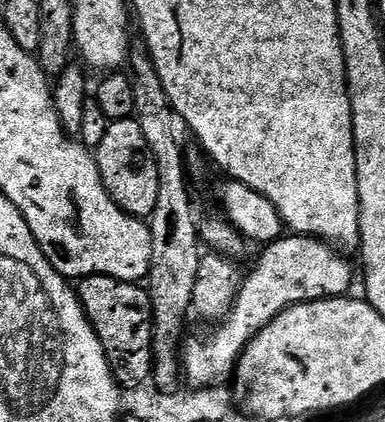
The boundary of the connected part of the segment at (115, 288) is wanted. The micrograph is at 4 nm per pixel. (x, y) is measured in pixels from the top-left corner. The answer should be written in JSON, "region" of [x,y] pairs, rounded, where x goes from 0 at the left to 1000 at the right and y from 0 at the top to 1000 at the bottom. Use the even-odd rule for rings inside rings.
{"region":[[[247,649],[231,659],[205,661],[203,704],[218,746],[229,754],[229,765],[244,777],[255,806],[281,846],[281,860],[291,874],[291,889],[301,896],[314,927],[358,919],[369,903],[364,867],[387,865],[395,858],[395,791],[397,756],[392,730],[392,701],[371,675],[348,668],[312,668],[304,659]]]}

